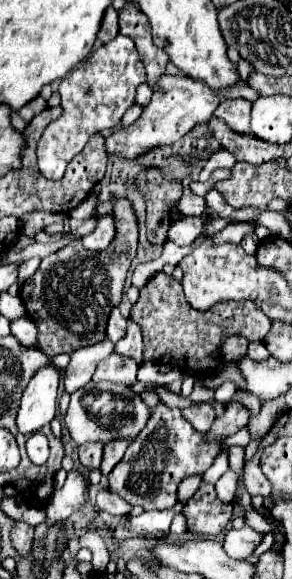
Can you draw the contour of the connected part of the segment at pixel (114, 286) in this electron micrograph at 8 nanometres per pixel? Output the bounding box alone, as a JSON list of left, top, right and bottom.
[20,200,138,354]

